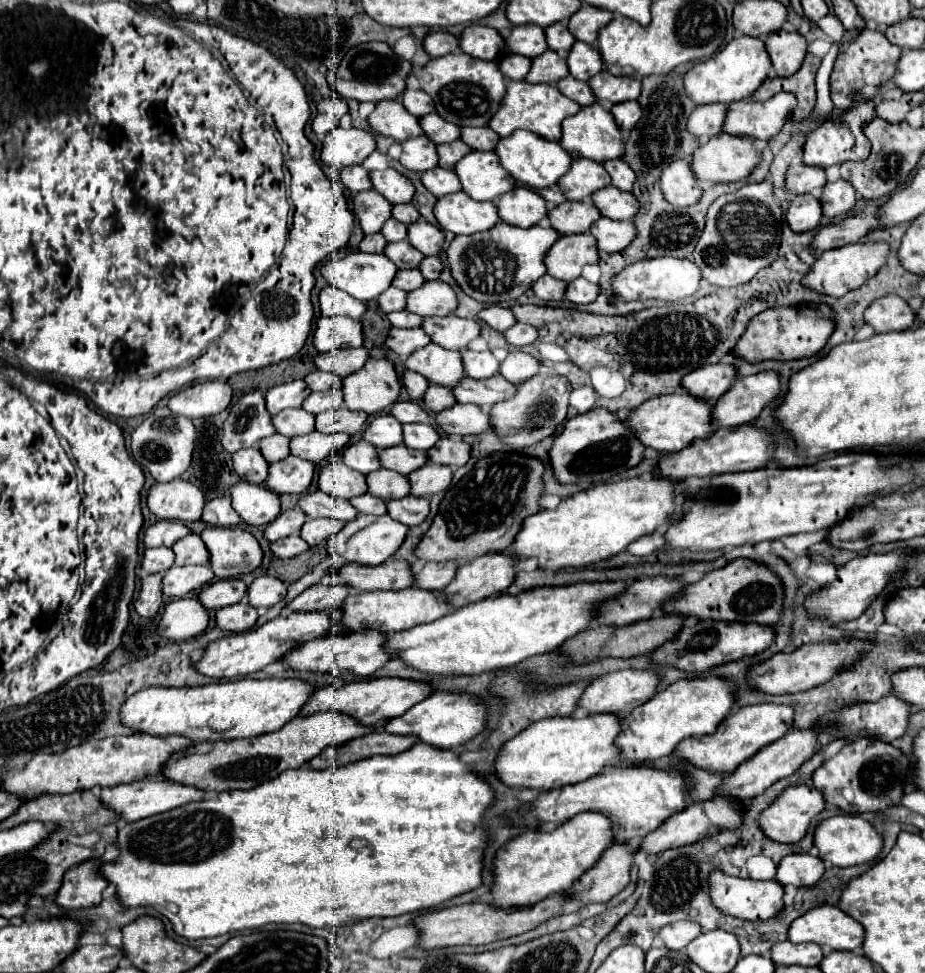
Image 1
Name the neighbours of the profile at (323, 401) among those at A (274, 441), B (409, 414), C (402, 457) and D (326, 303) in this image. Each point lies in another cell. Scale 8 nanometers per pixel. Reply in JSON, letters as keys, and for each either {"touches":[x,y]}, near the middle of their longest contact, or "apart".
{"A":"apart","B":"apart","C":"apart","D":"apart"}

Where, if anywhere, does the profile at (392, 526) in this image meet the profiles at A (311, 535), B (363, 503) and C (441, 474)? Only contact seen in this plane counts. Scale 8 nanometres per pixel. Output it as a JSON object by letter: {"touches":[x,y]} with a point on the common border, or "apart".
{"A":{"touches":[336,533]},"B":{"touches":[372,514]},"C":"apart"}

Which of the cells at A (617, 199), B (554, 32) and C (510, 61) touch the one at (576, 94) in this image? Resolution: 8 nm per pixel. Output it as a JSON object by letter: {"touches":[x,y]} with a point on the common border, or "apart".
{"A":"apart","B":"apart","C":"apart"}

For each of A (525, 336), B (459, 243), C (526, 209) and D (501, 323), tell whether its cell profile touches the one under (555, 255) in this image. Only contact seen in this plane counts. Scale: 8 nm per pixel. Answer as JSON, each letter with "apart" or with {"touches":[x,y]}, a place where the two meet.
{"A":"apart","B":{"touches":[547,253]},"C":"apart","D":"apart"}

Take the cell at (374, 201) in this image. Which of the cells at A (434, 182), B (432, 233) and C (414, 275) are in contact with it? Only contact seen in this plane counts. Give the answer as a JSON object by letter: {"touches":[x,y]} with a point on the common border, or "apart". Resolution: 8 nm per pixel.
{"A":"apart","B":"apart","C":"apart"}

